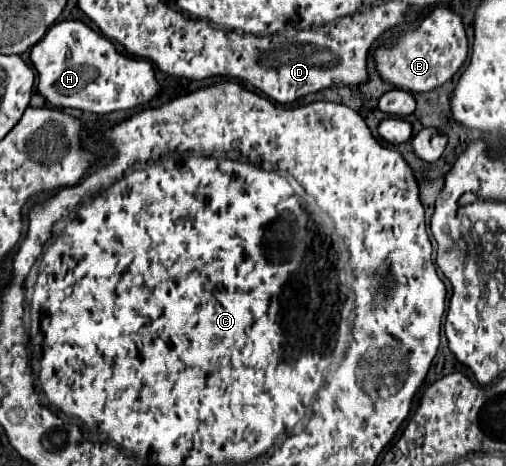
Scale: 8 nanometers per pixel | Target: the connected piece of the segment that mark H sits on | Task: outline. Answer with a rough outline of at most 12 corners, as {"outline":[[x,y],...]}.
{"outline":[[82,21],[32,47],[54,105],[112,113],[160,95],[150,61]]}

